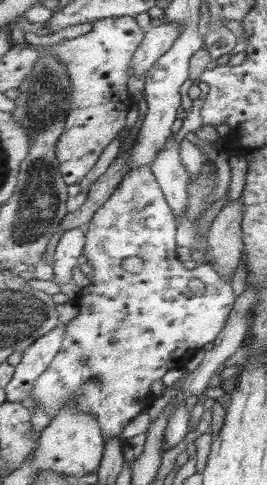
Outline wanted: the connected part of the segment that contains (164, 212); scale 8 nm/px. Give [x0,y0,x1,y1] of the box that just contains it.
[31,165,237,439]

